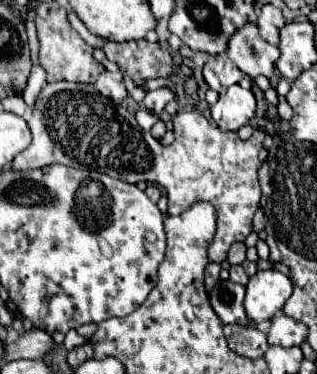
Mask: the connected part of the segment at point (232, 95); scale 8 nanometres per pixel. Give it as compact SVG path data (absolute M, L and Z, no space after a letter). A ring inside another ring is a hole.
M234 84L226 94L218 98L218 102L210 108L212 120L218 124L220 130L236 132L256 112L256 100L250 90L244 90L240 84Z

